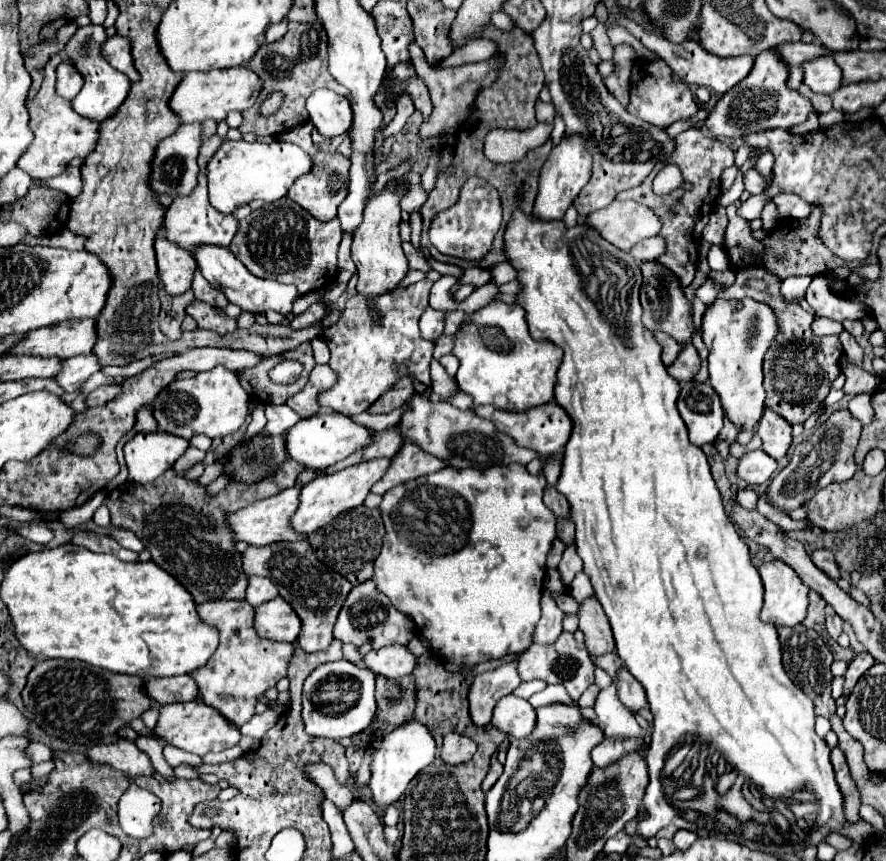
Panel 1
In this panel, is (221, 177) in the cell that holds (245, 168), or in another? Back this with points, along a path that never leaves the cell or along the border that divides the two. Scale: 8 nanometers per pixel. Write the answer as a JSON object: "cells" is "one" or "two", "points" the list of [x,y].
{"cells":"one","points":[[220,173]]}

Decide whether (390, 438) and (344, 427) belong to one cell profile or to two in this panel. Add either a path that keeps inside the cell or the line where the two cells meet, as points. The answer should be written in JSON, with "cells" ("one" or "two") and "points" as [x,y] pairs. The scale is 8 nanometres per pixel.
{"cells":"two","points":[[324,471],[330,466],[345,460],[350,454],[371,444],[371,441],[373,441],[373,431]]}

